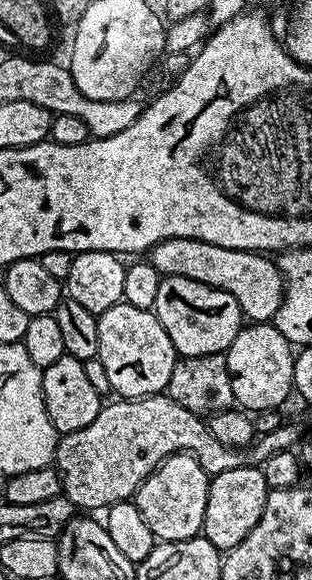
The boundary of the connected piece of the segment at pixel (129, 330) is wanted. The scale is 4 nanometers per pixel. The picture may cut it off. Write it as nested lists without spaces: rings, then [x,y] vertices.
[[[120,302],[115,308],[107,308],[97,319],[99,328],[99,352],[97,358],[107,371],[110,391],[122,398],[146,398],[148,394],[160,394],[171,380],[171,372],[179,357],[171,344],[171,336],[159,324],[152,310],[131,308]]]

